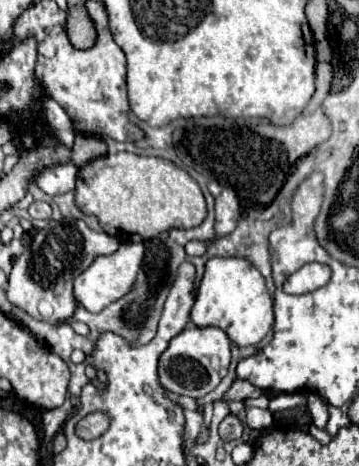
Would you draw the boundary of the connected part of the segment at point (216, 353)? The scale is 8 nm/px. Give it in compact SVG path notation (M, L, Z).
M187 325L177 337L171 339L169 347L159 359L159 379L161 385L177 395L187 395L201 399L211 393L219 381L227 375L231 361L231 339L219 327L195 327Z

